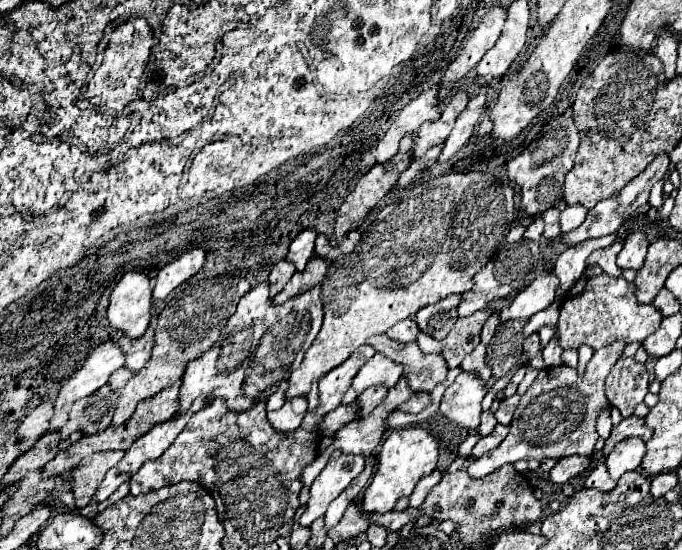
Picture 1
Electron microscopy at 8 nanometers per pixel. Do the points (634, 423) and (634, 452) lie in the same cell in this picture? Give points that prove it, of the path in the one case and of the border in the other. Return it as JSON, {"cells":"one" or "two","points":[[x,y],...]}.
{"cells":"two","points":[[604,458],[609,456],[609,453],[618,442],[622,442],[622,440],[629,437],[641,438],[645,443]]}

